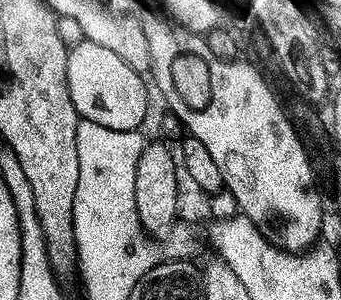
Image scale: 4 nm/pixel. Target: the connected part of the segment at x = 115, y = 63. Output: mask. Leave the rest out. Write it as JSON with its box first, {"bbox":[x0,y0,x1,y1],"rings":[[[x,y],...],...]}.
{"bbox":[66,40,146,131],"rings":[[[84,40],[68,48],[66,82],[76,112],[110,130],[134,131],[141,127],[146,109],[146,88],[141,73],[126,66],[118,54]]]}

